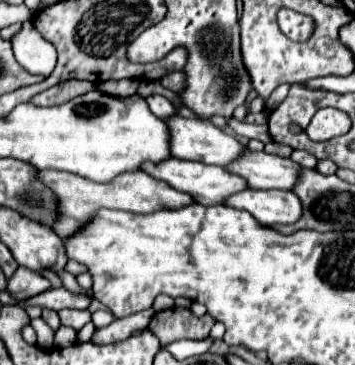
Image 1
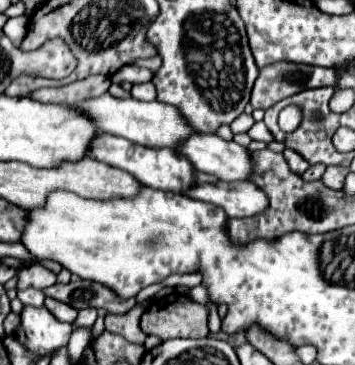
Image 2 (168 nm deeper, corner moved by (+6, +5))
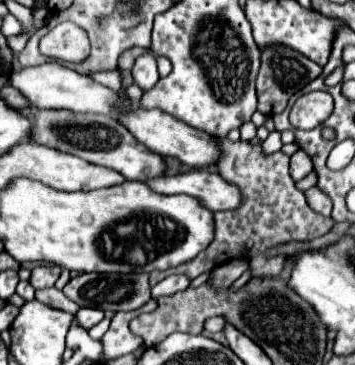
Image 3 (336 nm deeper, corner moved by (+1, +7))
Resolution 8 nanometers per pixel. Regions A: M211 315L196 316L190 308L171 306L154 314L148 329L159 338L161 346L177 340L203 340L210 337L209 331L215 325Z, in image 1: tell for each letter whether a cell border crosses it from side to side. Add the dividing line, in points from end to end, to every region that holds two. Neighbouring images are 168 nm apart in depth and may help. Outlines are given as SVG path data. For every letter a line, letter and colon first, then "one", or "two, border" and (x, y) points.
A: one

